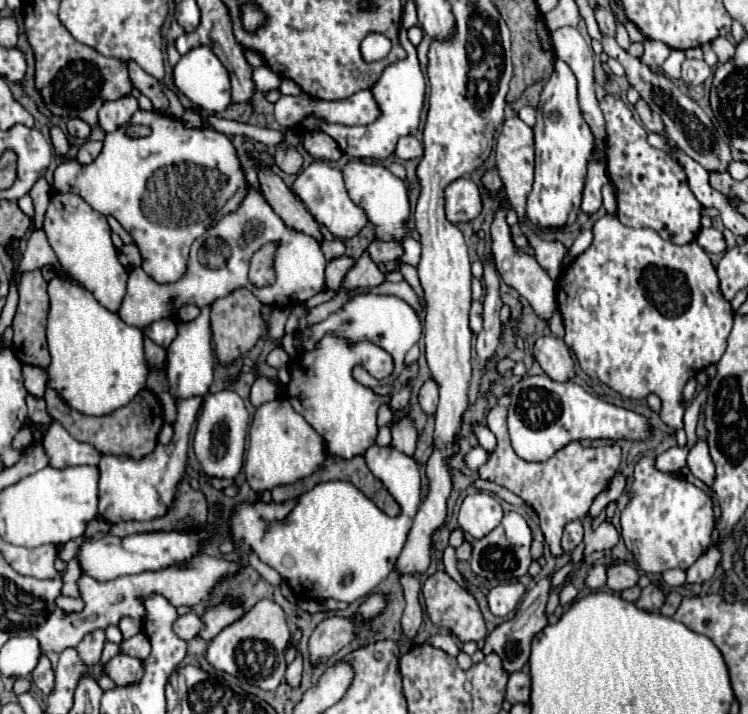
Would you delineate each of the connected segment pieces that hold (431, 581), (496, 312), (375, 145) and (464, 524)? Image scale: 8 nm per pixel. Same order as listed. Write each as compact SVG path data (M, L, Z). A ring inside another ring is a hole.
M436 571L434 575L430 575L422 585L422 597L424 597L426 613L436 627L450 629L462 643L482 641L486 637L486 625L484 625L484 619L482 619L476 599L468 593L468 589L458 585L448 573Z
M486 261L484 265L484 283L486 283L486 295L484 295L484 327L476 337L476 351L480 359L480 367L484 371L484 363L488 357L494 355L500 339L500 291L498 291L498 277L494 271L492 261Z
M406 29L400 31L400 43L406 49L408 57L404 61L398 61L394 65L388 65L378 79L378 83L372 87L372 93L382 109L382 117L378 117L374 123L364 125L364 127L346 127L346 125L332 125L324 123L318 117L308 117L302 121L306 129L320 129L328 133L340 147L340 151L348 153L354 159L372 159L372 161L384 161L394 153L394 147L400 137L404 135L416 135L418 125L420 125L420 113L424 107L424 91L426 91L426 79L420 69L418 57L416 57L416 47L408 41Z
M476 491L472 495L466 495L460 505L458 525L464 529L464 533L470 533L474 539L486 537L494 527L500 525L500 521L502 507L498 499L490 493Z

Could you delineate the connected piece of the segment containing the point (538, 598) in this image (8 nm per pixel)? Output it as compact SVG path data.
M544 577L540 579L532 589L526 591L524 595L524 601L520 605L520 609L516 611L516 615L508 621L504 621L502 625L498 625L488 637L486 637L486 643L482 647L482 651L488 655L488 653L496 653L500 659L502 659L502 667L508 671L508 673L514 673L514 671L522 671L522 667L528 663L528 657L530 657L530 641L532 637L544 629L548 625L548 617L546 617L546 601L548 601L548 593L550 593L550 577Z

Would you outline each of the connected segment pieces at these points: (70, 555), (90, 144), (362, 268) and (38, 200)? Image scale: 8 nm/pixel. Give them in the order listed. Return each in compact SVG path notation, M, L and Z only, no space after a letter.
M72 539L72 541L64 543L64 545L60 545L60 547L58 547L58 557L60 557L62 561L70 561L70 559L74 559L76 553L78 553L78 547L80 547L80 545L82 545L82 539Z
M86 141L86 143L80 147L76 159L78 159L78 163L88 165L88 163L92 163L92 161L98 157L100 151L102 151L102 143L100 143L100 141Z
M364 251L358 260L358 265L346 273L342 279L342 291L356 291L366 287L376 287L384 281L384 273L378 269L378 265L370 259L370 255Z
M40 177L30 191L30 197L34 201L34 209L36 209L36 217L34 217L34 227L36 229L40 229L42 223L44 223L44 213L46 213L46 207L50 203L50 195L52 195L50 183L44 177Z

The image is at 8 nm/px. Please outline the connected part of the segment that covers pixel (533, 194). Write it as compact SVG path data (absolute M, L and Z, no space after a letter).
M556 59L554 75L549 78L536 109L534 187L528 195L526 217L534 227L560 229L574 223L580 211L586 163L592 157L602 159L604 155L594 151L594 137L578 109L578 91L570 67L562 59Z

